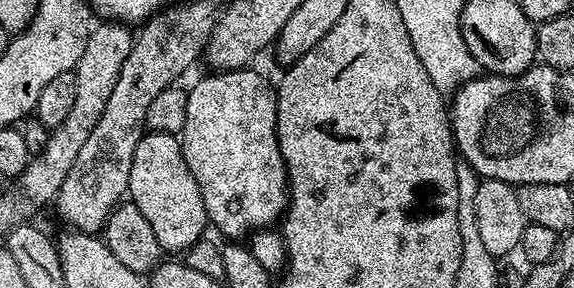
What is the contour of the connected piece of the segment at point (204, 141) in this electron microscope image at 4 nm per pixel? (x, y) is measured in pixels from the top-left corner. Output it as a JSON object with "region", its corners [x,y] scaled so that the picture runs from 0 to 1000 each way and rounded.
{"region":[[[444,233],[375,247],[366,260],[369,267],[354,267],[340,299],[326,309],[322,441],[315,465],[319,535],[336,622],[343,622],[347,639],[362,771],[376,781],[395,830],[423,830],[444,799],[477,785],[495,750],[503,694],[500,583],[479,451],[483,309]]]}

